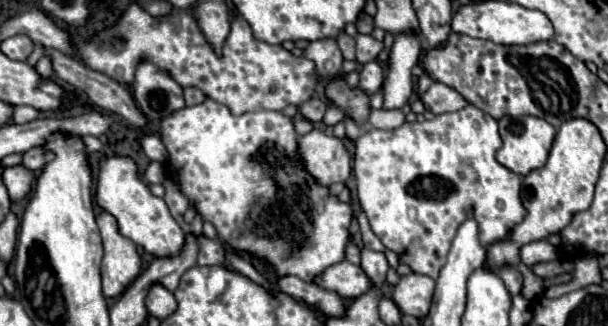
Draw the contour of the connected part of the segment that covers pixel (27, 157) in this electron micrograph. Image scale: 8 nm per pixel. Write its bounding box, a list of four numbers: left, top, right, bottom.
[22,148,52,172]

